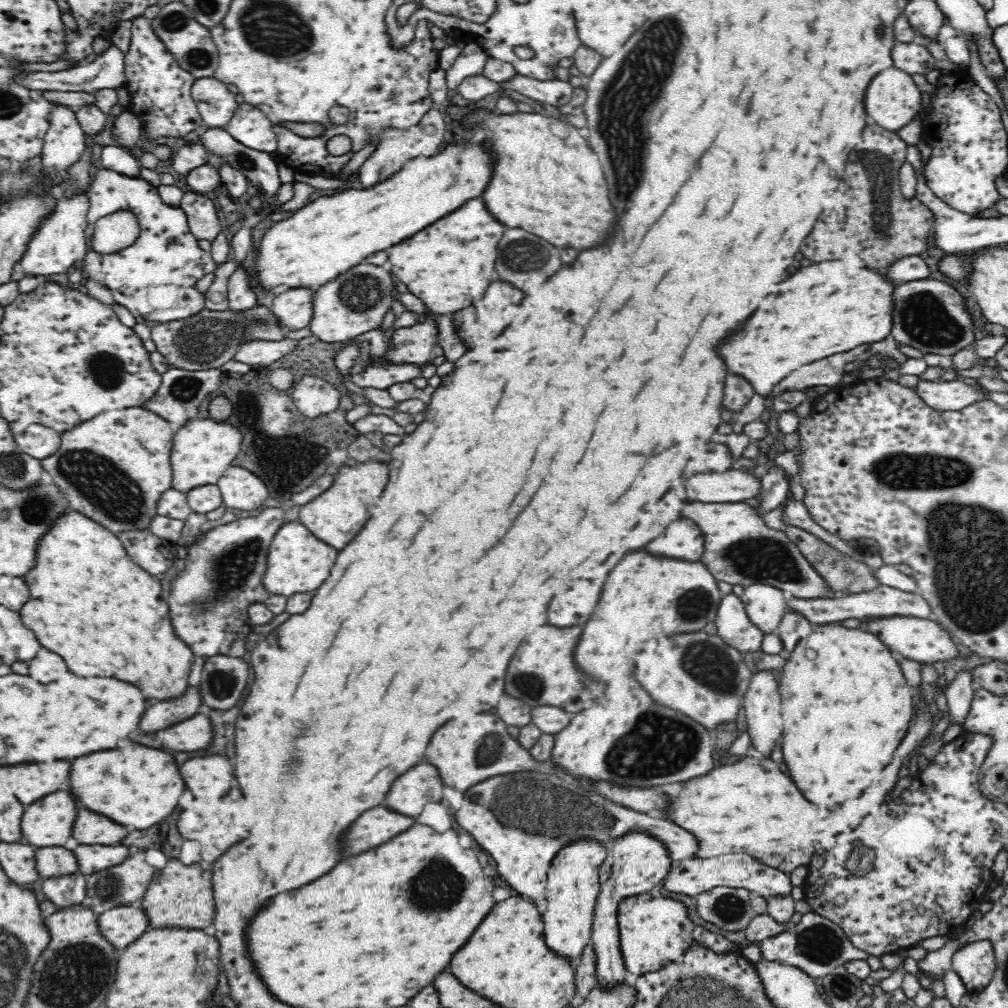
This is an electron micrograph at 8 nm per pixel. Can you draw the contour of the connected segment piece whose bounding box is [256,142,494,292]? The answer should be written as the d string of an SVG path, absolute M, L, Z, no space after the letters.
M454 142L434 156L419 156L408 160L390 178L360 189L334 190L310 201L295 210L290 218L279 220L264 234L260 242L260 254L256 258L256 274L264 290L286 284L292 288L306 287L318 291L324 284L335 280L340 274L364 262L370 254L386 251L394 244L414 236L436 220L460 208L466 200L480 198L488 180L492 178L494 158L478 142Z

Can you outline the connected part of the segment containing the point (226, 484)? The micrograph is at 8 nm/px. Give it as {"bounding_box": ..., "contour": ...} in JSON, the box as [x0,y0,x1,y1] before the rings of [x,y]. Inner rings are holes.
{"bounding_box":[218,464,268,510],"contour":[[[232,464],[218,479],[223,504],[238,510],[256,510],[268,498],[268,488],[259,476]]]}

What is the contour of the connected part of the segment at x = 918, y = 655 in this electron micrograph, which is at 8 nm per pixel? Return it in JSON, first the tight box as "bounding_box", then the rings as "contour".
{"bounding_box":[858,616,959,664],"contour":[[[872,616],[860,619],[858,629],[874,633],[890,649],[890,652],[899,659],[908,658],[916,662],[927,664],[950,660],[959,654],[954,645],[953,638],[948,631],[932,619],[918,618],[916,616]]]}

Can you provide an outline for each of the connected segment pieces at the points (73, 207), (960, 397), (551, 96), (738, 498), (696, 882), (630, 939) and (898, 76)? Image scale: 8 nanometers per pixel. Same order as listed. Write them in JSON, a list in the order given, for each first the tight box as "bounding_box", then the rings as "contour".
[{"bounding_box":[20,190,89,276],"contour":[[[84,190],[74,192],[71,196],[64,196],[46,216],[40,218],[34,234],[26,244],[27,252],[20,260],[22,270],[27,276],[48,276],[68,272],[75,262],[82,261],[88,251],[88,241],[85,235],[87,227],[87,212],[89,198]]]},{"bounding_box":[915,379,990,412],"contour":[[[963,379],[951,381],[922,381],[915,387],[916,393],[934,410],[946,412],[960,410],[982,400],[990,400],[990,395],[982,388],[976,389]]]},{"bounding_box":[500,71,575,107],"contour":[[[516,71],[510,80],[500,82],[500,87],[556,107],[570,102],[575,89],[568,81],[557,78],[541,81]]]},{"bounding_box":[686,469,760,502],"contour":[[[744,469],[696,472],[686,480],[686,496],[696,502],[742,502],[760,492],[760,480]]]},{"bounding_box":[659,853,793,898],"contour":[[[734,853],[729,855],[718,855],[706,860],[700,858],[686,858],[672,862],[672,867],[666,878],[659,885],[668,892],[686,894],[696,897],[701,892],[706,892],[714,886],[729,886],[730,888],[745,888],[753,895],[764,898],[773,896],[788,896],[793,888],[789,875],[780,870],[771,868],[757,862],[752,855],[746,853]]]},{"bounding_box":[618,892,694,976],"contour":[[[656,892],[642,893],[621,900],[618,912],[621,951],[625,967],[632,974],[642,976],[647,972],[659,971],[669,962],[682,958],[689,946],[694,943],[694,922],[688,917],[688,908],[678,900],[664,897]]]},{"bounding_box":[866,68,928,132],"contour":[[[888,68],[884,72],[880,72],[872,84],[868,86],[868,92],[866,92],[866,112],[868,116],[880,124],[882,128],[886,128],[886,131],[897,132],[901,128],[904,128],[907,124],[910,124],[914,119],[924,118],[927,113],[928,106],[922,105],[922,92],[916,85],[915,78],[900,70],[899,68]]]}]

